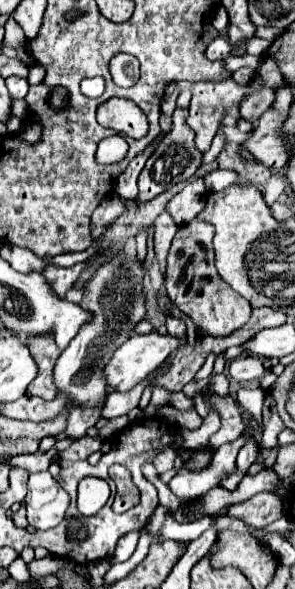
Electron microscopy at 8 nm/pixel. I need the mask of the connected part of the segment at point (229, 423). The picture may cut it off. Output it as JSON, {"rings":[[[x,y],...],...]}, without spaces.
{"rings":[[[197,394],[195,396],[195,407],[202,419],[208,414],[209,406],[217,406],[221,414],[221,430],[217,430],[209,438],[209,446],[217,450],[221,444],[233,442],[243,434],[243,418],[241,418],[241,408],[231,394],[227,396]]]}

